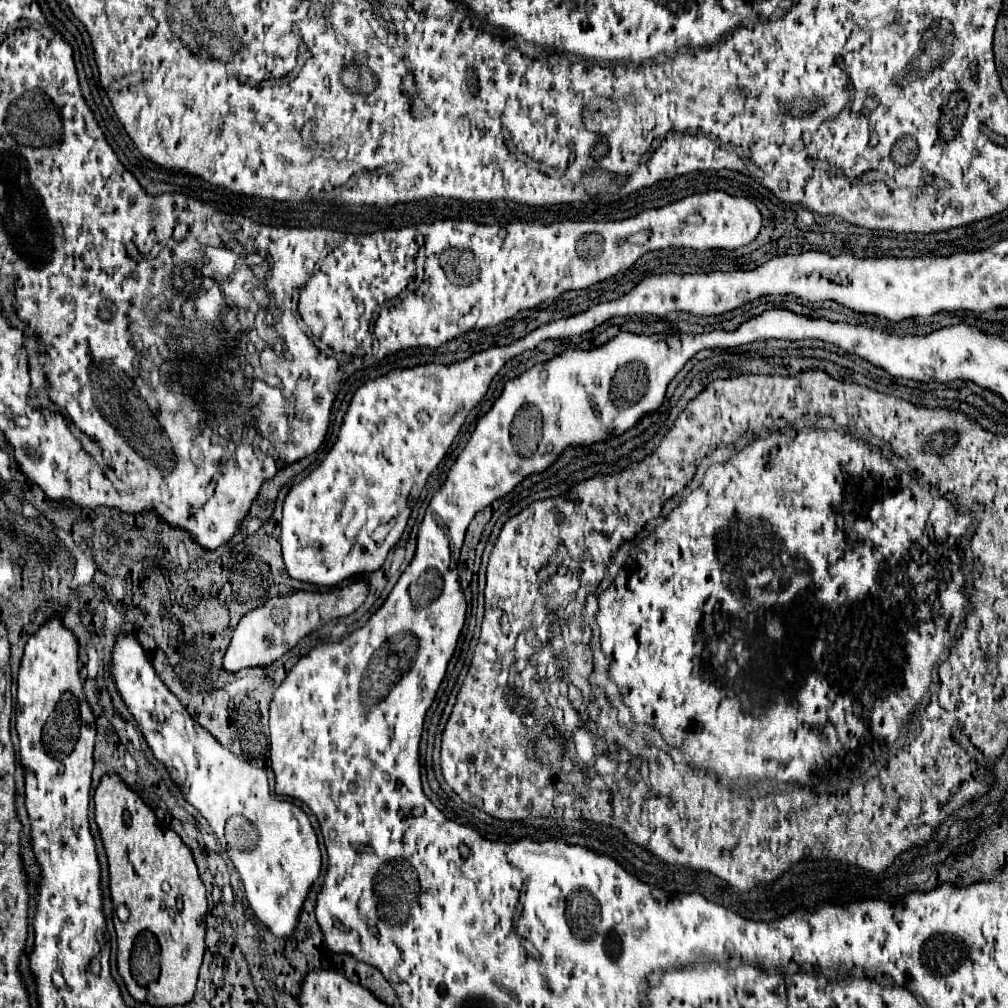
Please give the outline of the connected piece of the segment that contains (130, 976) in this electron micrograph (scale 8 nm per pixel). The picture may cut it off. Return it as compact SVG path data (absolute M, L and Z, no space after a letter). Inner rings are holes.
M105 774L101 778L101 784L97 786L95 790L95 820L97 820L97 826L101 830L101 838L103 838L103 844L105 844L105 850L107 850L107 860L109 860L109 876L111 876L111 898L113 898L113 904L127 904L129 906L129 920L125 922L125 938L119 946L119 952L117 952L117 966L119 966L119 974L123 976L125 984L127 984L127 990L129 994L139 1000L139 1002L147 1002L147 1004L155 1004L155 1006L175 1006L175 1004L185 1004L193 998L195 994L195 984L197 984L197 978L199 978L199 970L201 970L201 964L203 964L203 954L205 954L205 918L207 918L207 890L205 890L205 884L203 880L199 878L199 872L197 872L197 866L195 866L195 860L193 860L193 854L191 850L183 844L183 840L179 838L177 832L173 832L169 826L165 826L157 814L143 802L143 798L133 790L129 788L119 774ZM177 902L183 902L181 908L177 908Z

